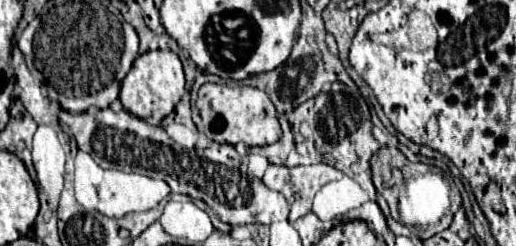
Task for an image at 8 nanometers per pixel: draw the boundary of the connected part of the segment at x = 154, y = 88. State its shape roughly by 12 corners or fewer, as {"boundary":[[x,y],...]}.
{"boundary":[[169,49],[133,61],[119,101],[139,119],[161,121],[185,93]]}

